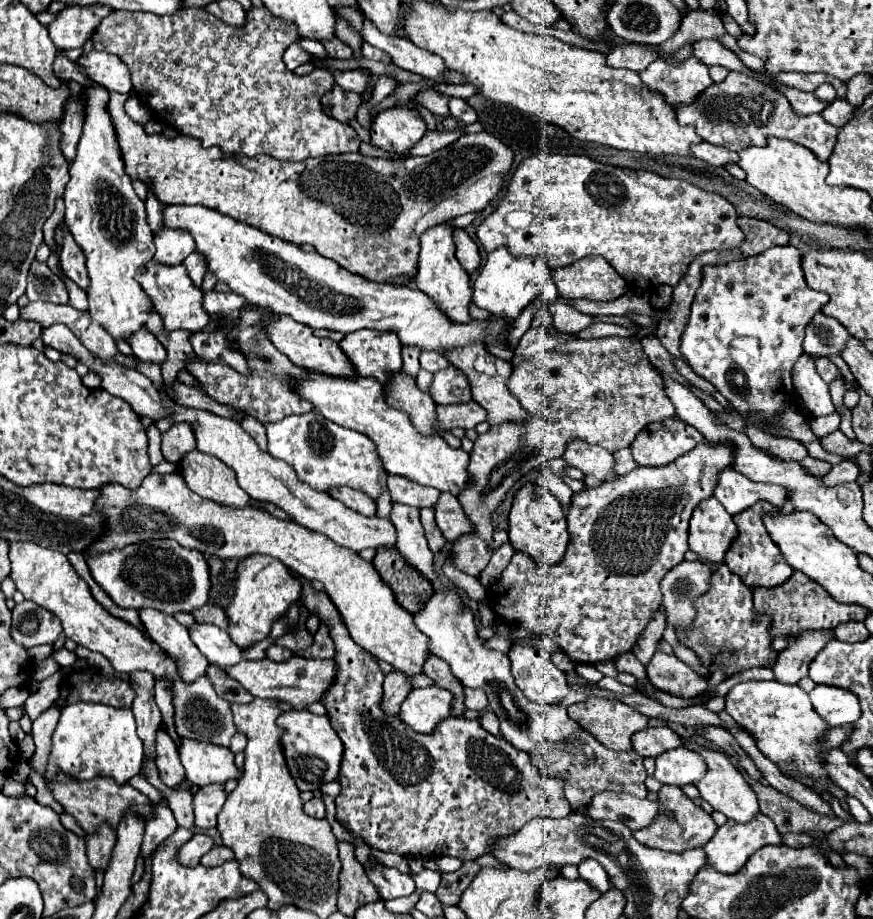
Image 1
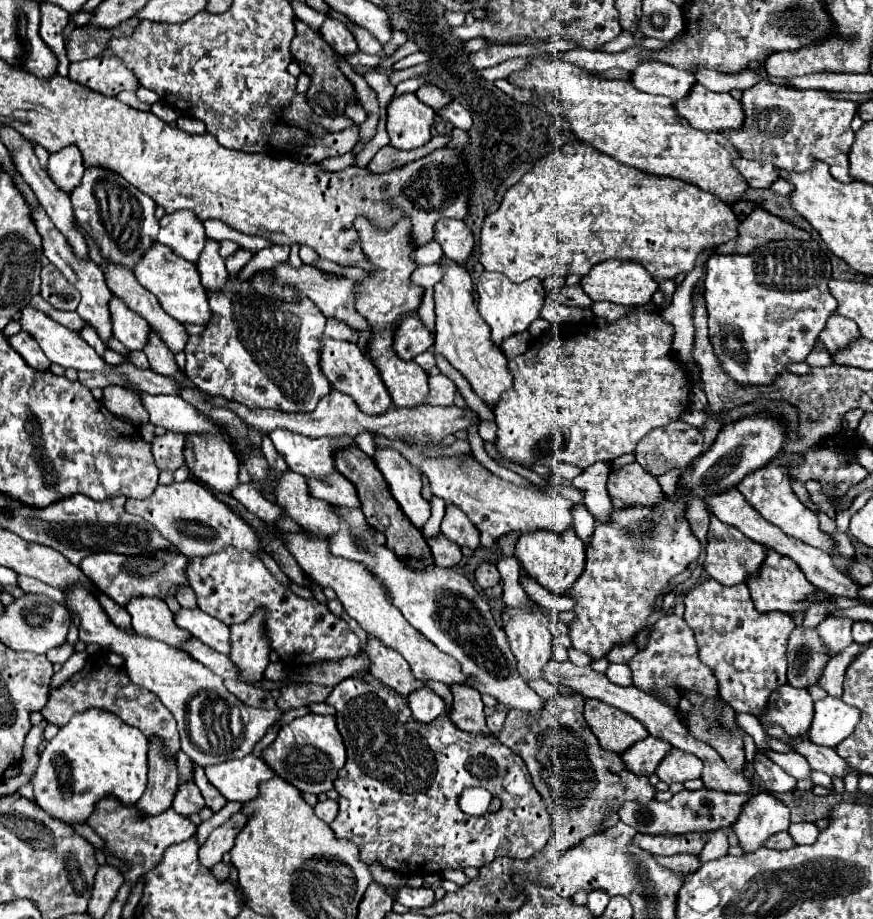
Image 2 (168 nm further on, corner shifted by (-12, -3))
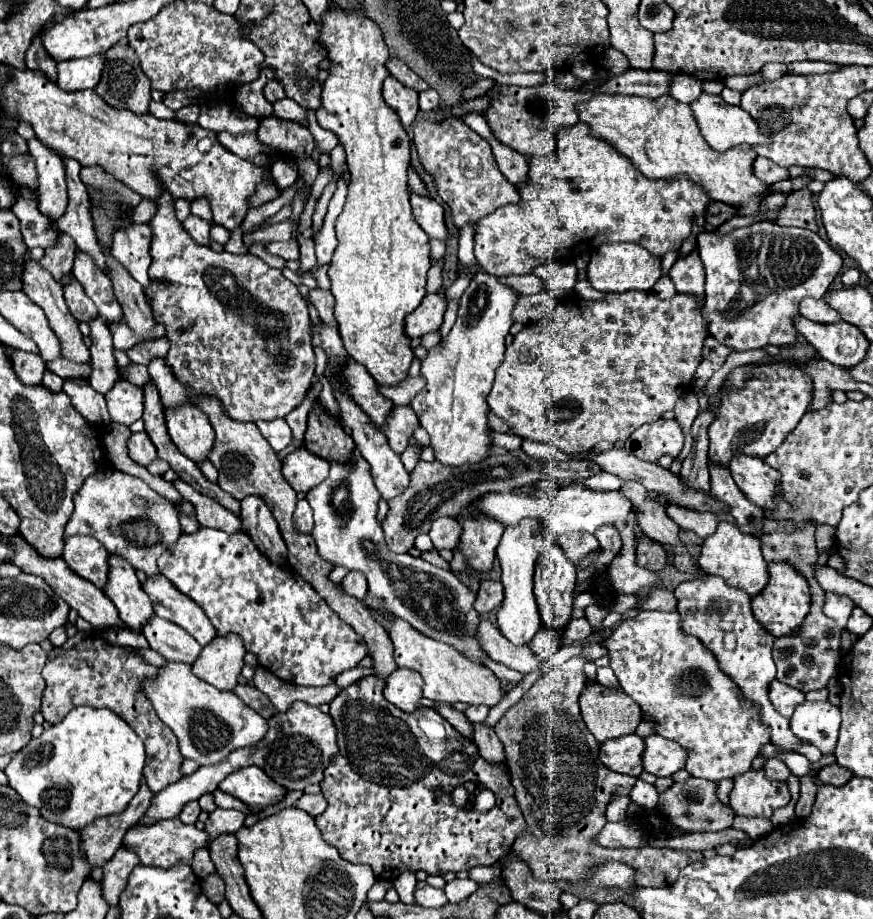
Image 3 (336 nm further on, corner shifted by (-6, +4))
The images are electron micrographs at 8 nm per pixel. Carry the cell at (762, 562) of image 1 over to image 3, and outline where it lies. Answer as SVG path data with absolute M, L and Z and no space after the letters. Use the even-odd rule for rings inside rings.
M770 562L768 574L770 574L770 580L766 588L752 598L752 612L756 620L774 636L786 636L786 634L798 632L812 602L808 580L790 562Z

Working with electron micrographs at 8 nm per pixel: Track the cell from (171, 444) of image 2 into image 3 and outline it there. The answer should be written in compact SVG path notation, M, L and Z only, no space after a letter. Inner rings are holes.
M146 432L132 434L132 438L128 440L128 450L130 450L130 458L142 466L148 466L150 462L154 462L158 458L154 444L152 444L150 436L146 436Z

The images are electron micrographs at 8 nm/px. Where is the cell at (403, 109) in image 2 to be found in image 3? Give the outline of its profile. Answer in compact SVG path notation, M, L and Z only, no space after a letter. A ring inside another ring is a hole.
M388 76L382 86L382 96L384 96L384 102L398 114L404 128L408 128L416 120L416 114L420 110L418 92L406 88L394 76Z

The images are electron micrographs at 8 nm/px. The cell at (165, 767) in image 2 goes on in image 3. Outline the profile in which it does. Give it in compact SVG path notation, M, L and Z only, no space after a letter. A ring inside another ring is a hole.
M142 780L140 792L130 800L124 812L98 818L90 826L80 830L82 850L86 852L90 866L104 866L114 856L114 852L122 846L126 830L138 824L138 820L146 814L146 808L150 808L150 800L154 796L156 794L146 788L146 780Z

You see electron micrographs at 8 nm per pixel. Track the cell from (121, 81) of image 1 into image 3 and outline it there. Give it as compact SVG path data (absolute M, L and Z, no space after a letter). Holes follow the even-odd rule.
M104 54L80 58L80 60L64 60L64 62L58 62L58 80L56 82L62 90L96 88L104 66L106 66Z

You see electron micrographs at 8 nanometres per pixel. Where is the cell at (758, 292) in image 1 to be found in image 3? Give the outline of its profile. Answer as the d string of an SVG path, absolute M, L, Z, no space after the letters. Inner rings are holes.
M756 222L746 228L738 228L728 236L702 232L698 236L698 254L706 272L706 302L702 306L702 318L706 320L710 334L722 346L728 346L734 352L794 344L798 336L794 322L800 318L800 300L824 298L832 280L842 268L840 254L816 232L804 228L786 228L774 222Z

